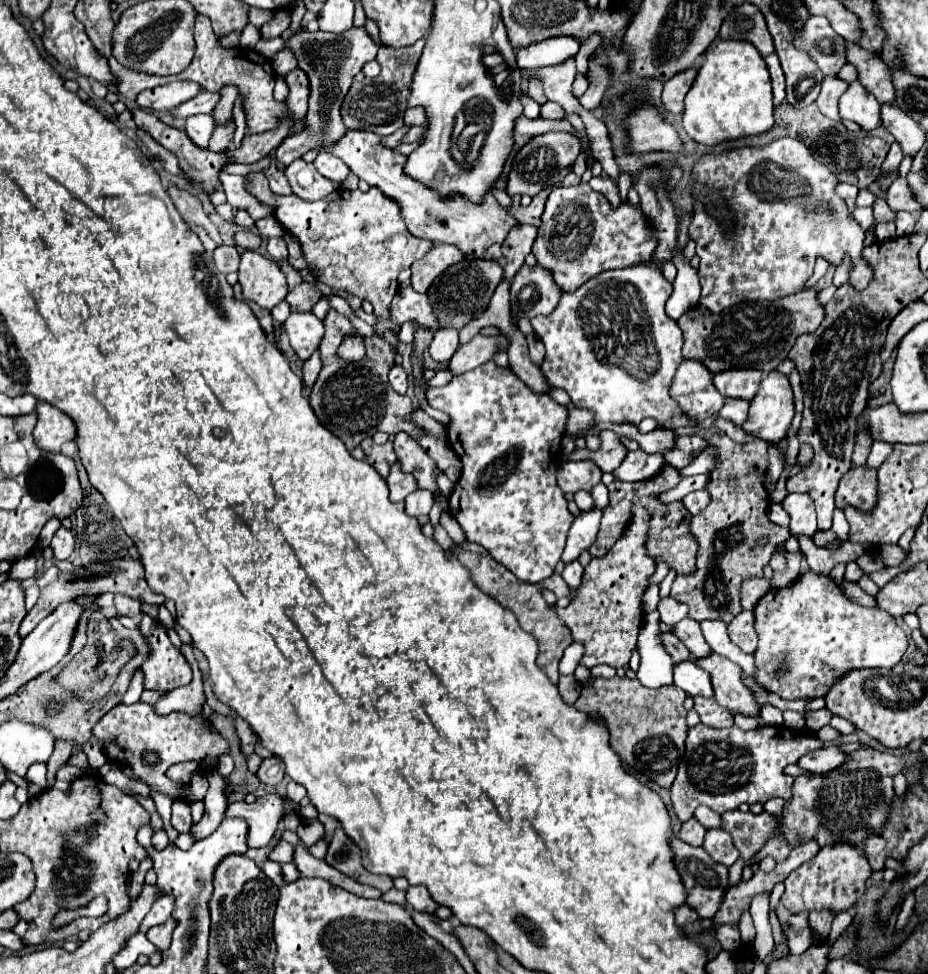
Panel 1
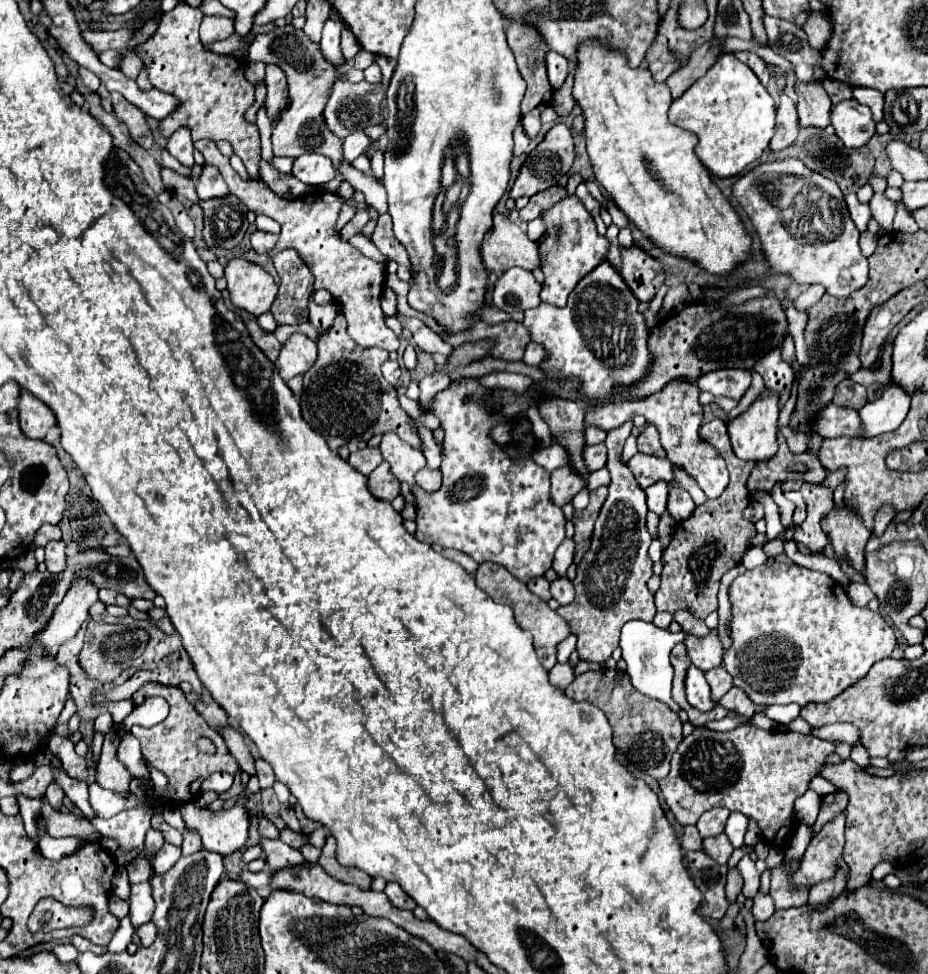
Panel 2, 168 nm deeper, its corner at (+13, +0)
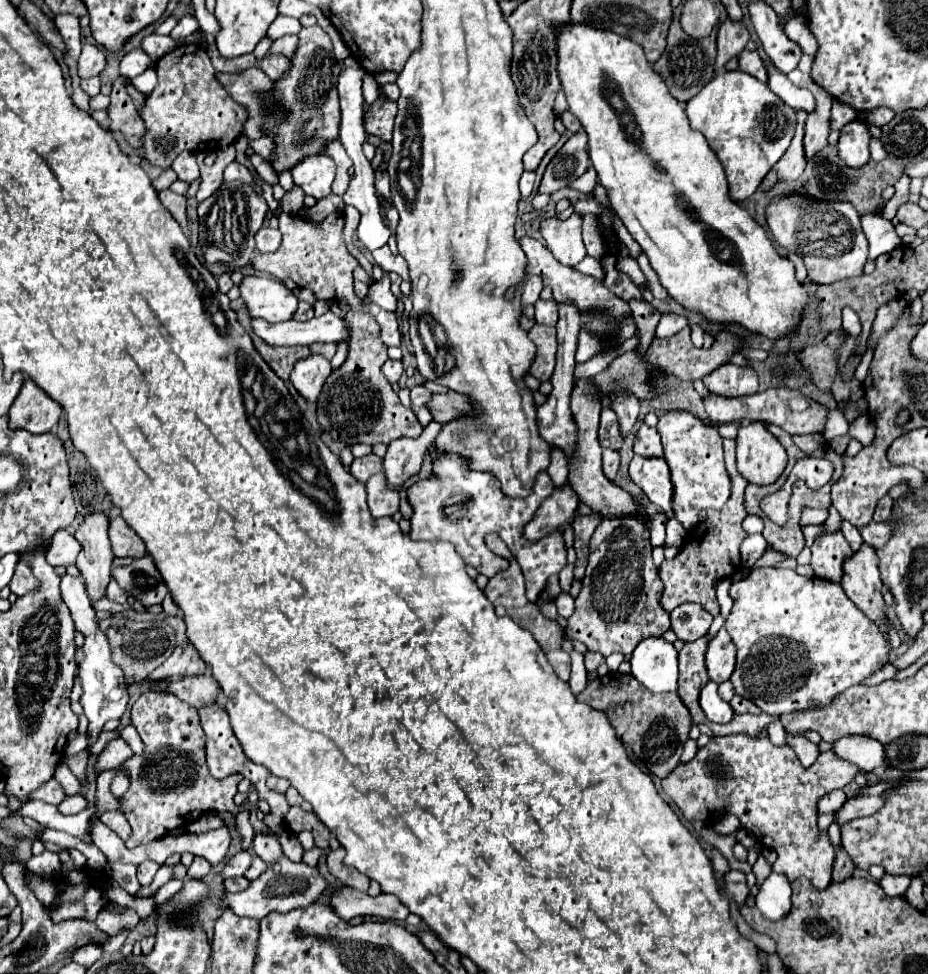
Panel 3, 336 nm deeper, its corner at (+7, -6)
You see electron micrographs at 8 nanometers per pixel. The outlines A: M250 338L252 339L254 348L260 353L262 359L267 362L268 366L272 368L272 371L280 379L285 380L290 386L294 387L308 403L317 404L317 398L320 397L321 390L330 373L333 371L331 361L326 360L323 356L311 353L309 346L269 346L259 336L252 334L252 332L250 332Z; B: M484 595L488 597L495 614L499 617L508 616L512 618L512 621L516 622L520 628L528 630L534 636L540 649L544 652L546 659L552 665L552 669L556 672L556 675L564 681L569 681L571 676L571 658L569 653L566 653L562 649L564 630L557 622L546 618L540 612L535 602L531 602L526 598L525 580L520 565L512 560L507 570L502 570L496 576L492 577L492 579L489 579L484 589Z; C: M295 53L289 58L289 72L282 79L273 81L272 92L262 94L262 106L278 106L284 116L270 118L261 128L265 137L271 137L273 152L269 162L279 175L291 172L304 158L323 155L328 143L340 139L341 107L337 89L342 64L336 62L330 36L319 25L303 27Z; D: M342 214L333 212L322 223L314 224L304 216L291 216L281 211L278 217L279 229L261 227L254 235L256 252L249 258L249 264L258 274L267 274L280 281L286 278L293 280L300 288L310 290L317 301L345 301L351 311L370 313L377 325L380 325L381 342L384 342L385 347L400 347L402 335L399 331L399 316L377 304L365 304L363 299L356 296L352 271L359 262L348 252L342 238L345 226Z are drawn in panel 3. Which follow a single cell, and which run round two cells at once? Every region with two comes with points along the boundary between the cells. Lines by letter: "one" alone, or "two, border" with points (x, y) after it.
A: two, border (310, 352), (293, 366), (288, 381)
B: one
C: one
D: two, border (279, 229), (281, 242), (273, 251), (256, 251)

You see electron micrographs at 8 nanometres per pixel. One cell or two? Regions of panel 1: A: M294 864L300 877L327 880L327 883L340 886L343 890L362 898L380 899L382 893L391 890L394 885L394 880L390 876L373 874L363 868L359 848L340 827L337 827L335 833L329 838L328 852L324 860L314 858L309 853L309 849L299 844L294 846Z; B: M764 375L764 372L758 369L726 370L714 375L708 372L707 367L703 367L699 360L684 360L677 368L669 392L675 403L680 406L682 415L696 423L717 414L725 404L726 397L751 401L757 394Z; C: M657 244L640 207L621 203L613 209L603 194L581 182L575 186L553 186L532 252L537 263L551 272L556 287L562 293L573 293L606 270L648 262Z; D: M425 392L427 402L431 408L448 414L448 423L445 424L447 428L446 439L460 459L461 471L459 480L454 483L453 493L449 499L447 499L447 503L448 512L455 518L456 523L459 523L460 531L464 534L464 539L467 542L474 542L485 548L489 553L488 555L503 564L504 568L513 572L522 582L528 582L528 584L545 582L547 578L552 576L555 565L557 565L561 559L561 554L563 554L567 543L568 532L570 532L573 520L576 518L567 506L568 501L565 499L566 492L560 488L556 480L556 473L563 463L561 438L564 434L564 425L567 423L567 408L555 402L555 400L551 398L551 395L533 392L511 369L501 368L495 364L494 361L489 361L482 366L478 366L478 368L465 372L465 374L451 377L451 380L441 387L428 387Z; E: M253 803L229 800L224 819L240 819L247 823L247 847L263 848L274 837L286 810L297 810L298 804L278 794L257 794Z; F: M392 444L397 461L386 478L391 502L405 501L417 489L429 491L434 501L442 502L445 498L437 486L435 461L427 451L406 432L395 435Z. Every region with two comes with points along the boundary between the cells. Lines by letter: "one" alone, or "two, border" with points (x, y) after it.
A: two, border (325, 858), (332, 867), (342, 873), (360, 883), (371, 885), (382, 892)
B: two, border (713, 374), (713, 385), (726, 396)
C: one
D: one
E: one
F: two, border (397, 461), (407, 474), (418, 488)

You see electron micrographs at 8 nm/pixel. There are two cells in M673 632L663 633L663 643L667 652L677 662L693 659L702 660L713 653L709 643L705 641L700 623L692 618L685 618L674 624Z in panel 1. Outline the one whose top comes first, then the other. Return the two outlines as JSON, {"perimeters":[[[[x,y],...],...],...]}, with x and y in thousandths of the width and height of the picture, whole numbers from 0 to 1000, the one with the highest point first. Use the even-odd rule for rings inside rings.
{"perimeters":[[[[738,634],[732,638],[731,641],[726,641],[724,647],[731,653],[731,656],[738,661],[739,665],[742,666],[747,677],[756,678],[768,670],[768,666],[760,658],[754,640],[751,637]]],[[[716,649],[713,654],[716,662],[718,662],[719,669],[730,680],[747,678],[745,669],[739,665],[738,661],[731,656],[727,650]]]]}

